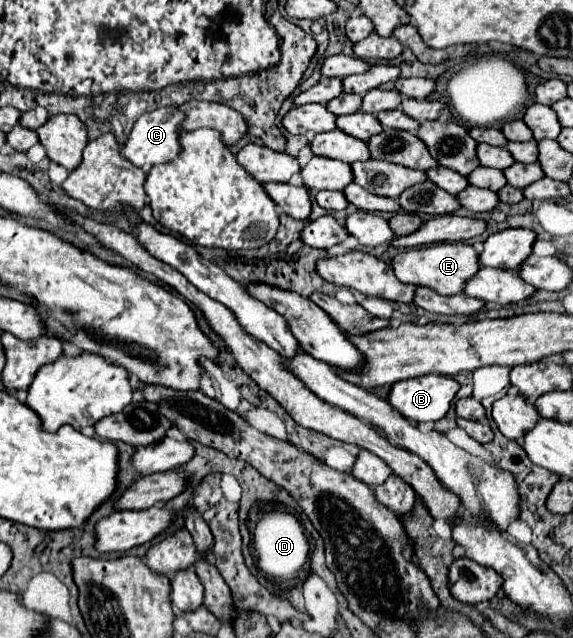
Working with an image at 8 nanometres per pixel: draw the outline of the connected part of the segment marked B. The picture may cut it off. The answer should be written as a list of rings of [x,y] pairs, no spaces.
[[[425,374],[395,382],[389,404],[413,422],[437,422],[447,414],[459,388],[459,382],[451,376]]]

